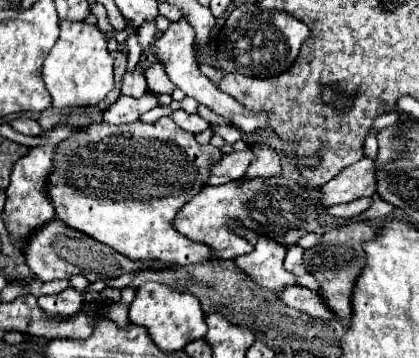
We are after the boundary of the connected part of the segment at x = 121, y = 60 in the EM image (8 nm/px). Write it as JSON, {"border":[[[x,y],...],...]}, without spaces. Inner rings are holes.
{"border":[[[113,51],[111,57],[113,57],[113,61],[115,61],[115,95],[119,95],[121,77],[125,75],[125,67],[127,67],[127,55],[123,55],[121,51]]]}

